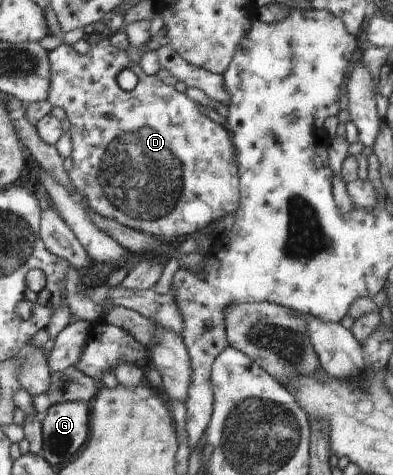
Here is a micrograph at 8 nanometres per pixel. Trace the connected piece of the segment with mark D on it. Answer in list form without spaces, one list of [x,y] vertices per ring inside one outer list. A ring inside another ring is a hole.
[[[108,38],[94,44],[84,55],[77,53],[73,46],[58,40],[49,50],[48,60],[50,61],[51,69],[50,88],[47,100],[51,102],[51,105],[59,106],[63,109],[71,124],[68,134],[71,137],[72,143],[70,156],[73,165],[72,169],[68,171],[68,176],[73,187],[80,193],[83,199],[86,199],[92,210],[95,210],[104,218],[115,220],[121,225],[143,232],[148,236],[155,235],[155,237],[164,237],[166,240],[173,239],[173,237],[181,237],[181,235],[191,235],[195,231],[199,231],[204,226],[207,226],[210,222],[221,221],[226,215],[235,213],[240,198],[236,149],[233,147],[227,130],[202,113],[202,110],[205,108],[204,106],[191,100],[185,92],[180,93],[177,91],[175,86],[166,85],[156,75],[146,75],[141,69],[140,64],[131,63],[129,52],[116,49],[111,45]],[[123,69],[131,69],[138,75],[136,87],[128,92],[121,89],[117,84],[117,75]]]

